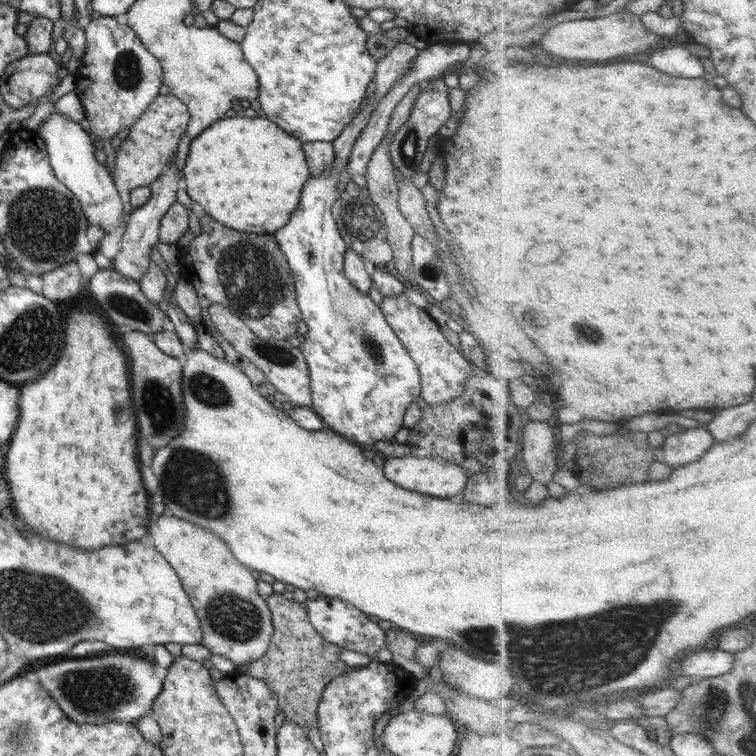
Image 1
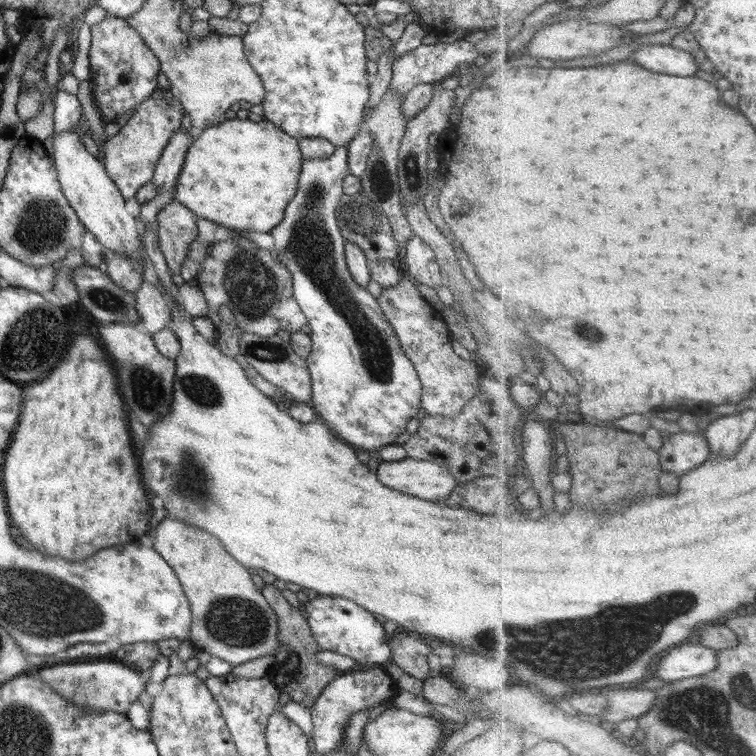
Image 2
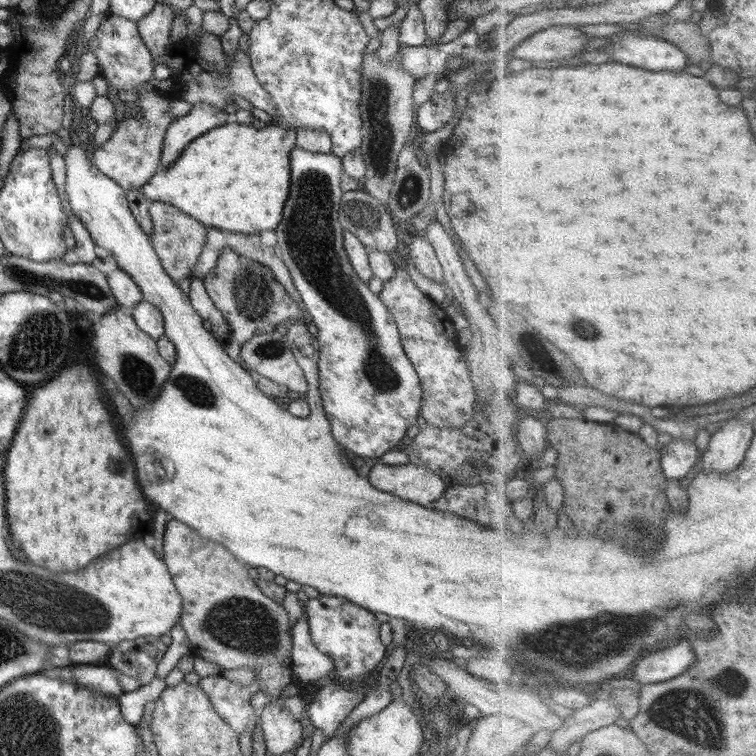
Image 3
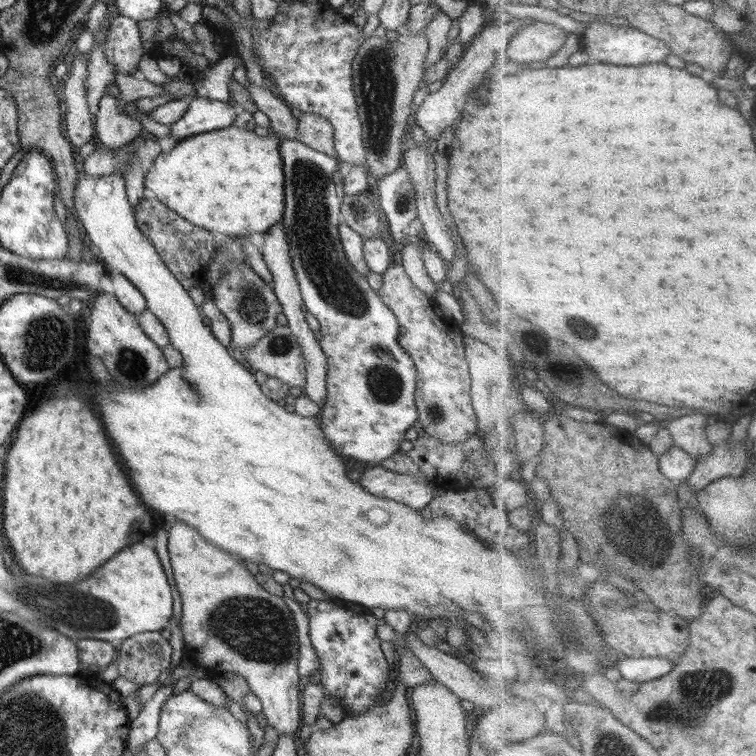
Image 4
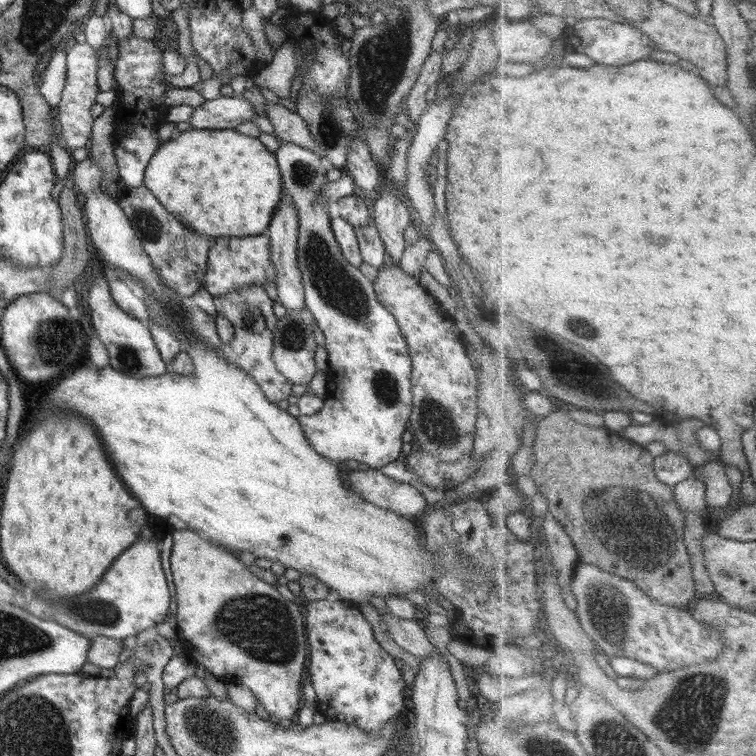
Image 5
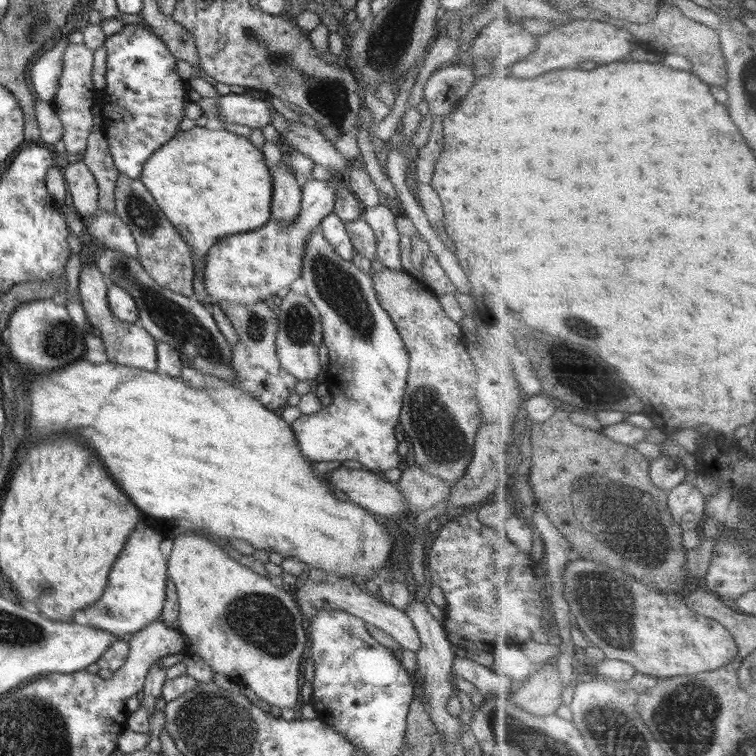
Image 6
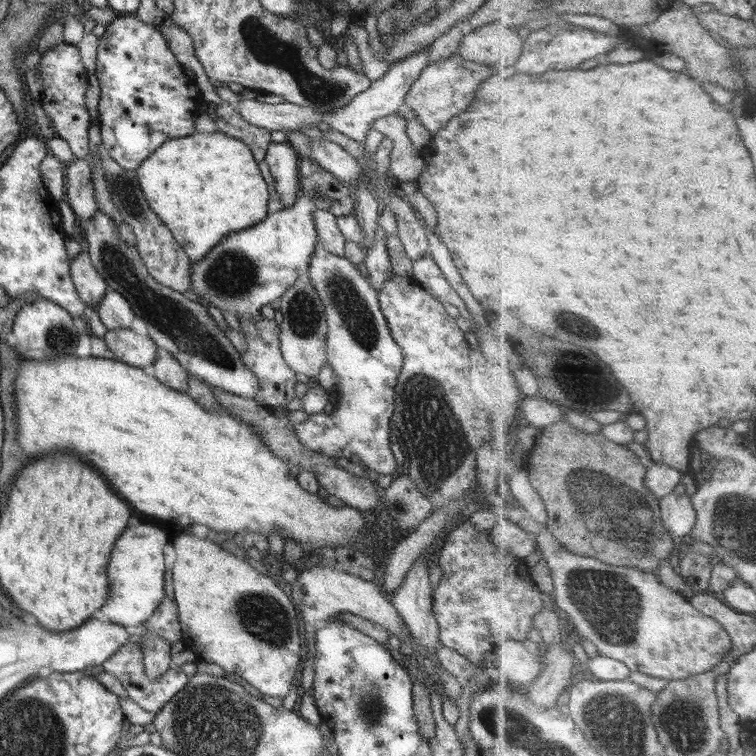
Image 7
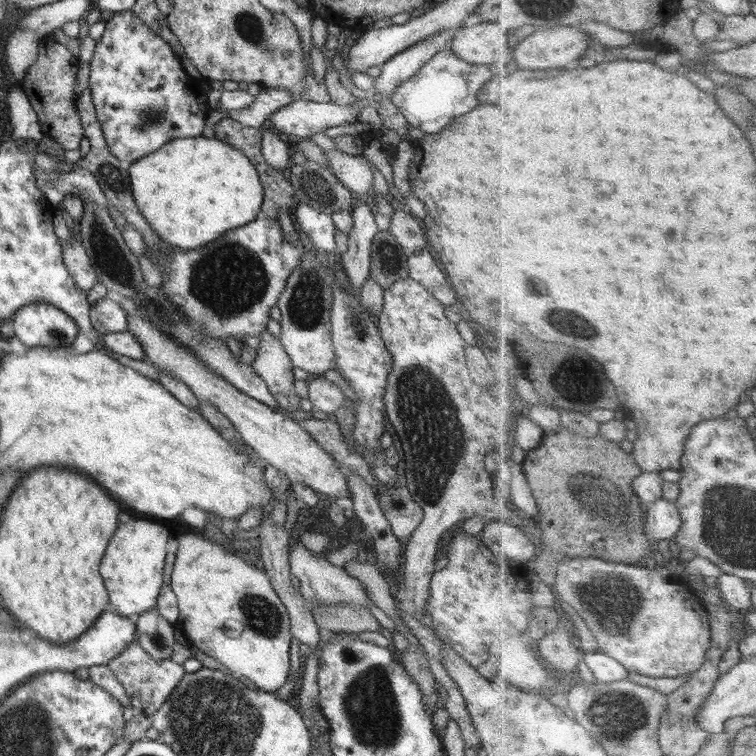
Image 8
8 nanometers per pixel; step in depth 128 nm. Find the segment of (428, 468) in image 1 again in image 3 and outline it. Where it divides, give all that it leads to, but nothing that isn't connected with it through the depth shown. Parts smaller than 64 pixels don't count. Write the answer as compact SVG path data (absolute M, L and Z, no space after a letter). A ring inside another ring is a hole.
M379 461L366 476L376 489L425 507L438 500L448 487L436 472L412 463L388 465Z

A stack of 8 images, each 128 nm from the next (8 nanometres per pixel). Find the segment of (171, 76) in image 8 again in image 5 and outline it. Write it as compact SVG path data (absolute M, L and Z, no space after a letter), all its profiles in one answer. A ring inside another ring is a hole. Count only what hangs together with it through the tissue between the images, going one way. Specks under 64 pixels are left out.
M130 34L124 44L118 42L118 58L113 70L118 100L109 109L109 115L115 122L114 131L118 138L114 140L113 152L117 159L120 183L124 188L138 189L144 185L146 166L155 154L154 149L160 146L155 131L165 116L162 93L172 87L165 79L162 53L156 46L156 40L146 40L136 34Z

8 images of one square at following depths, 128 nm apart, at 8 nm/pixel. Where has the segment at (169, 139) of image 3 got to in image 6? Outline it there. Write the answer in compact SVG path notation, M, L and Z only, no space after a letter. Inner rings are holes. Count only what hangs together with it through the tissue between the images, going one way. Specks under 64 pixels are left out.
M229 93L220 95L218 100L219 120L222 123L233 123L262 129L270 124L272 104L266 98L254 98L250 94Z

